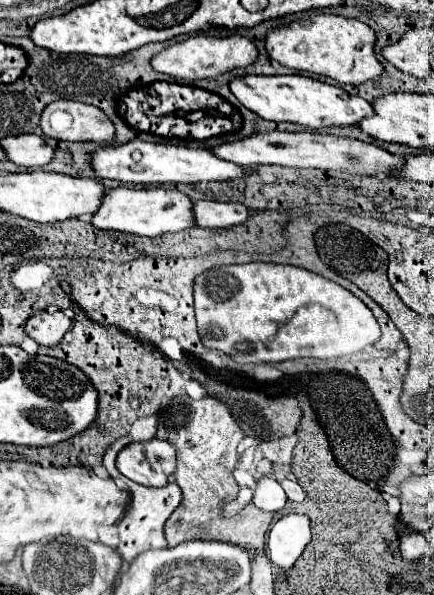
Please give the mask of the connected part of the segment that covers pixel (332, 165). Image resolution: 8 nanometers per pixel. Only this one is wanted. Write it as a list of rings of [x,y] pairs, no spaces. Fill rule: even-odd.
[[[257,132],[237,142],[225,142],[219,146],[209,148],[211,154],[215,154],[221,160],[233,162],[237,166],[249,168],[257,164],[277,164],[277,166],[289,166],[289,168],[319,168],[325,172],[351,172],[351,174],[373,174],[373,176],[391,176],[393,168],[401,168],[403,160],[401,156],[393,156],[387,150],[365,144],[351,138],[341,136],[323,136],[315,132]]]

